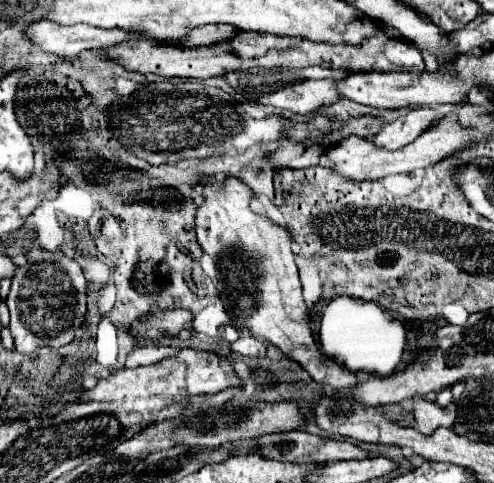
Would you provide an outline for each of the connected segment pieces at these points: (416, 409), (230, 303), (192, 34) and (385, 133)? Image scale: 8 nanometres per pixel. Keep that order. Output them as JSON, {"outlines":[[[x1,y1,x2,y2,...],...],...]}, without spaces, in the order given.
{"outlines":[[[414,396,412,398,412,412,416,420,416,428,422,430,424,434,434,432,434,428,450,428,454,422,454,404,448,406,438,406,434,402,428,402,424,396]],[[202,174,202,176,198,176,198,184,202,186,204,204,200,204,196,212,196,238,198,238,200,246,204,248,204,252,212,256,212,260,218,268,220,300,230,316,230,324,240,330,246,328,254,338,258,338,262,342,270,342,276,348,280,348,280,352,284,356,298,362,318,384,330,386,334,390,354,388,360,382,358,376,354,372,350,372,348,368,336,364,334,360,326,358,320,352,318,344,314,342,314,336,310,334,312,322,310,322,310,316,306,312,306,304,302,298,302,286,300,286,298,268,296,268,294,252,292,252,292,242,294,242,292,234,284,226,274,224,270,218,252,212,250,200,254,198,254,192,240,178,236,178,236,176,218,178,214,174]],[[210,24,210,26,198,26,198,28,190,28,184,36,184,40,180,38,176,44,180,46,206,46,206,44,216,44,222,40,230,40,236,34,236,28,230,24]],[[422,108,422,110,414,110,390,124,386,124,382,128,382,132,378,136,374,136,374,144,378,144,380,148,388,148,388,150,396,150,402,148,406,144,410,144,414,138,418,138,428,126,432,126,436,122,436,112,432,108]]]}

